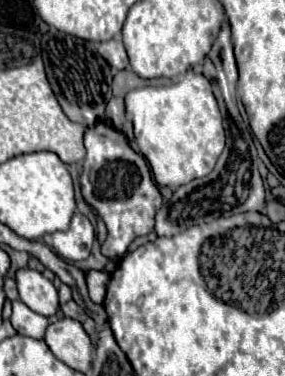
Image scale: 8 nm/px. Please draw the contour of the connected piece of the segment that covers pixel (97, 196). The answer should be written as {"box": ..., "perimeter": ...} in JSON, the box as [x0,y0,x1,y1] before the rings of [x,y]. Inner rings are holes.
{"box":[79,123,161,261],"perimeter":[[[95,123],[85,131],[85,161],[79,175],[83,199],[99,213],[107,225],[107,239],[101,245],[101,253],[111,261],[117,261],[127,247],[141,235],[149,235],[155,229],[155,215],[161,209],[161,193],[151,177],[147,159],[135,153],[127,137],[107,123]]]}

